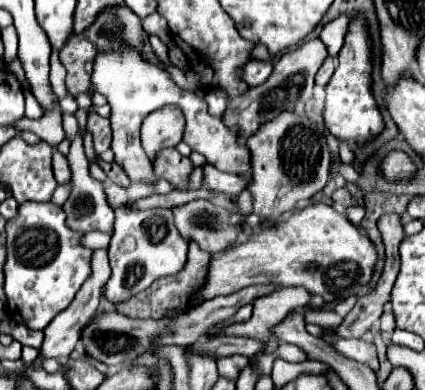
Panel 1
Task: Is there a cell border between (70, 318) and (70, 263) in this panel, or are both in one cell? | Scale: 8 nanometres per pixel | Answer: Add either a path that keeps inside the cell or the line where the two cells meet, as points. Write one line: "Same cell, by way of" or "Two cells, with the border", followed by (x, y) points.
Two cells, with the border (44, 331), (46, 326), (74, 301), (78, 290), (81, 290), (82, 284), (90, 277), (90, 262), (93, 251)

